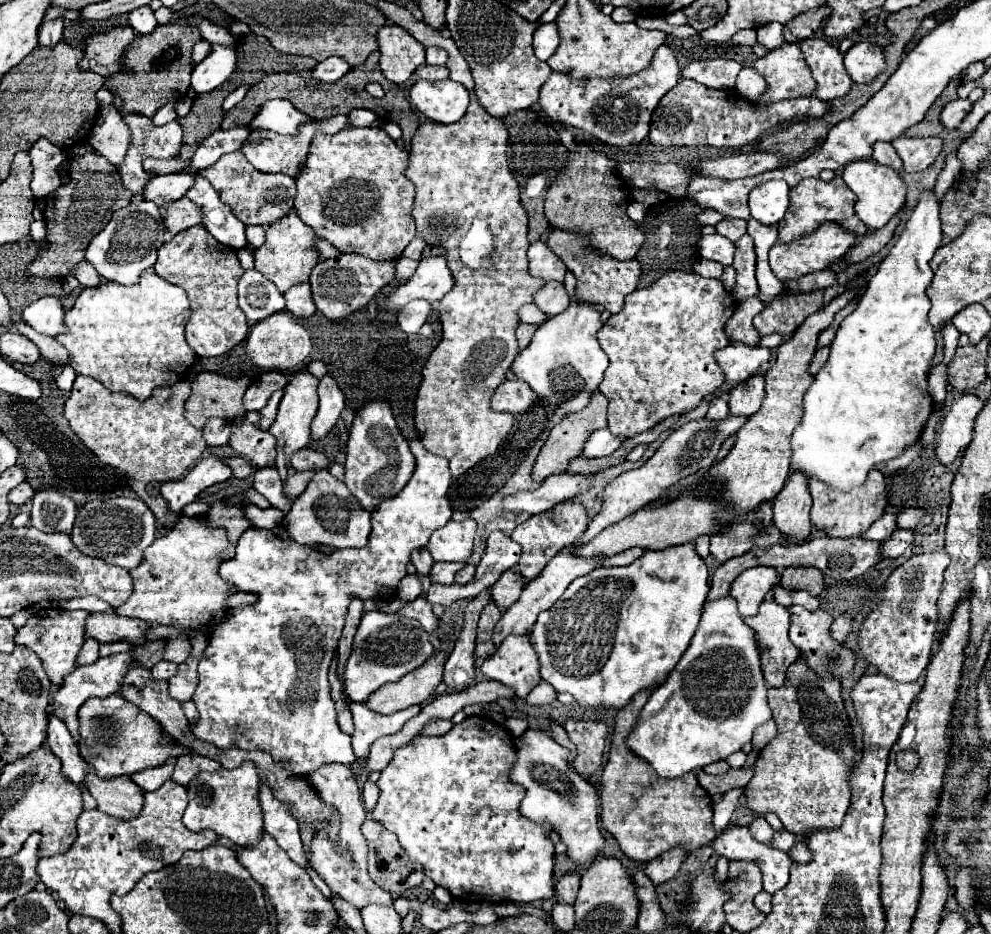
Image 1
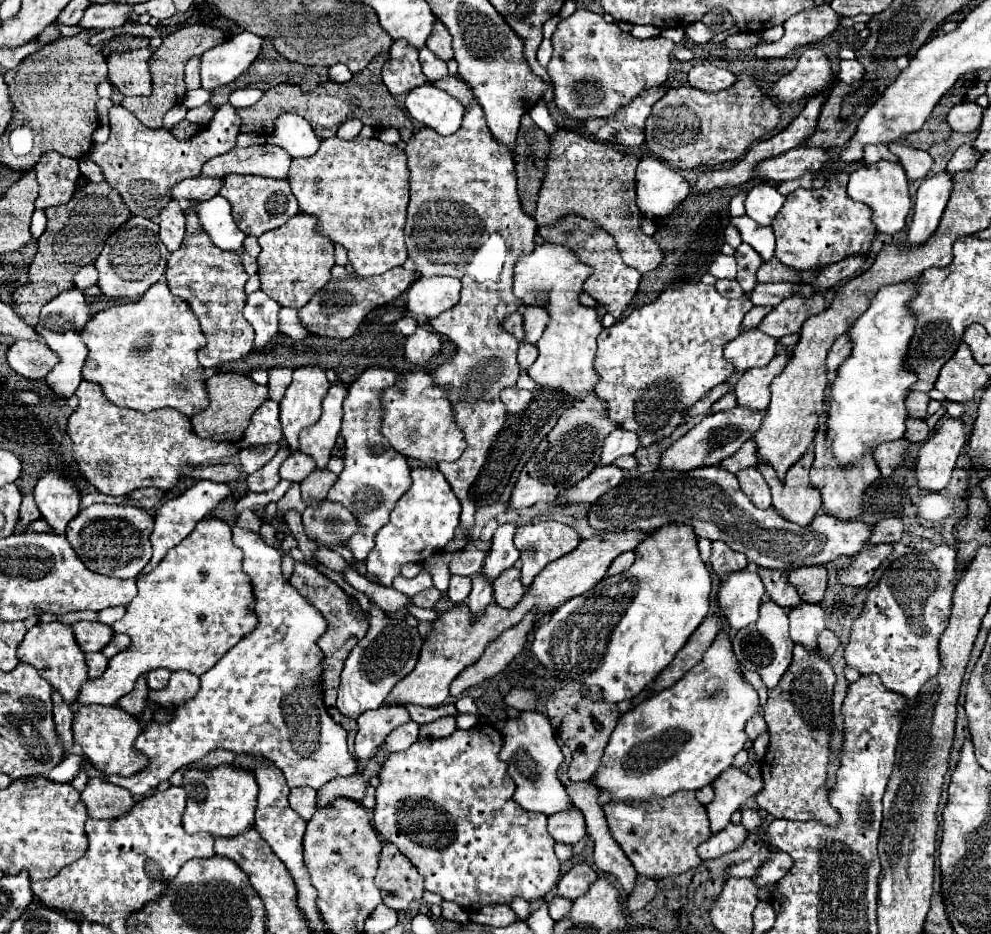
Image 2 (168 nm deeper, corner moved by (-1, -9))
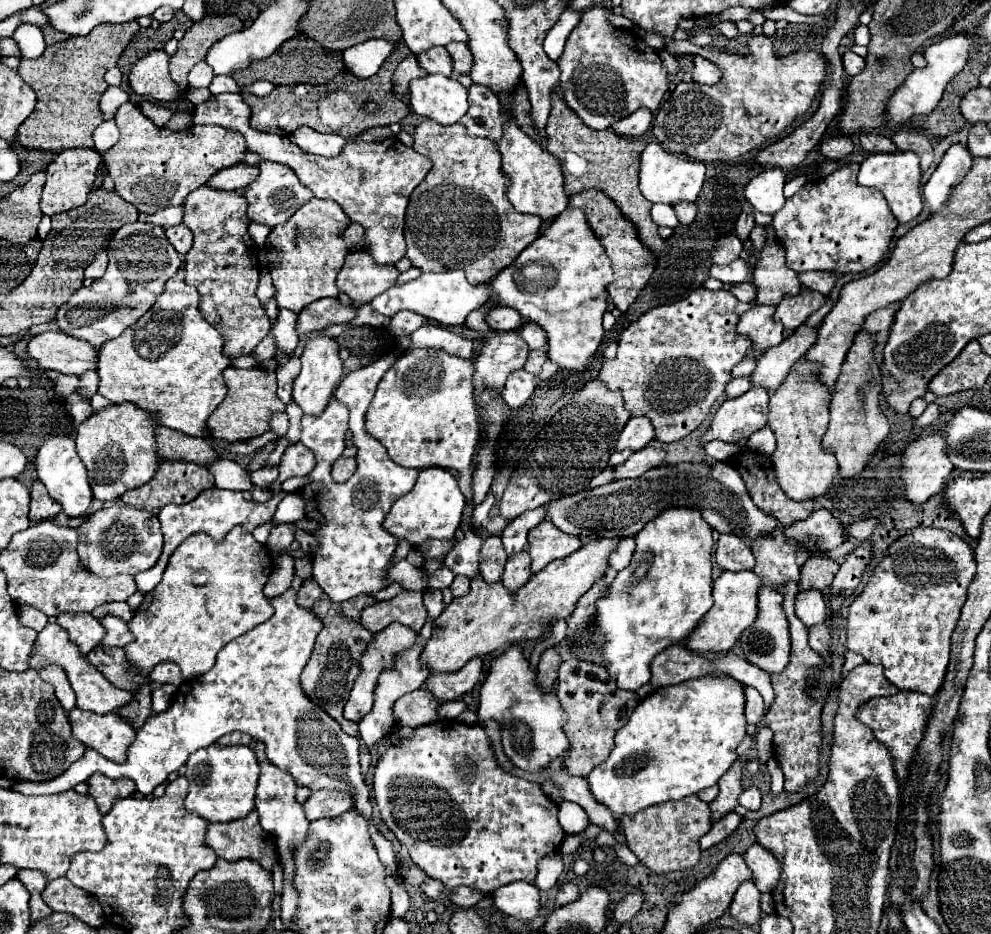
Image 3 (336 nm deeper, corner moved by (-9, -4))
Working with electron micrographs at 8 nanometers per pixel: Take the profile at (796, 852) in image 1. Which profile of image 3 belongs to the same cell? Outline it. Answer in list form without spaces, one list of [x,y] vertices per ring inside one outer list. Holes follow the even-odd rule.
[[[753,844],[743,856],[753,872],[755,886],[761,892],[771,892],[777,886],[779,876],[783,872],[783,864],[779,862],[779,858],[773,856],[773,852],[763,848],[761,844]]]

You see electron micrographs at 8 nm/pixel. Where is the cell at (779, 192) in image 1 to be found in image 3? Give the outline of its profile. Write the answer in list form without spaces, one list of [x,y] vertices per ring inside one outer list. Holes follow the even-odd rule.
[[[771,168],[763,170],[759,176],[755,176],[745,186],[745,198],[763,214],[775,214],[783,208],[785,196],[783,196],[785,176],[783,170]]]

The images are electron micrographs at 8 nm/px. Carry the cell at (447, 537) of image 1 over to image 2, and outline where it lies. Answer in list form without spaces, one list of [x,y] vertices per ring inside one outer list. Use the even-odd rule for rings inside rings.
[[[435,553],[425,561],[425,565],[429,567],[429,571],[433,575],[433,583],[441,593],[445,593],[449,587],[449,579],[451,579],[449,561],[453,555],[457,555],[457,553]]]

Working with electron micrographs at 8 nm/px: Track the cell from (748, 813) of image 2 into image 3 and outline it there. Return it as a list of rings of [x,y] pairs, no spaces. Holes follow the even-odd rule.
[[[745,788],[743,794],[739,796],[739,804],[745,806],[747,810],[757,812],[761,808],[761,792],[757,788]]]

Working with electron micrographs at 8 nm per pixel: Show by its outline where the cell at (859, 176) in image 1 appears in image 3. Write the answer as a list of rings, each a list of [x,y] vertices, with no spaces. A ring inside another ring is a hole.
[[[913,152],[871,154],[867,160],[863,160],[863,164],[859,168],[859,184],[879,190],[885,196],[885,200],[899,224],[907,224],[913,218],[917,218],[923,208],[923,202],[919,200],[919,184],[921,184],[919,158]]]

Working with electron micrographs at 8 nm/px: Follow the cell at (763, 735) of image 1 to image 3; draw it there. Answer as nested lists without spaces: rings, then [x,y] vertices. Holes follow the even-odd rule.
[[[745,687],[747,696],[747,706],[745,706],[745,716],[749,724],[759,724],[765,718],[765,704],[763,698],[755,688]]]

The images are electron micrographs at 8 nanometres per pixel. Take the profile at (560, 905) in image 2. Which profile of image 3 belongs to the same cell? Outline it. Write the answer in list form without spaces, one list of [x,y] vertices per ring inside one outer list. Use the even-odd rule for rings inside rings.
[[[567,882],[567,884],[563,884],[563,886],[559,888],[557,898],[555,898],[555,906],[557,906],[557,908],[559,908],[559,906],[565,906],[565,904],[577,900],[577,898],[579,898],[579,890],[577,890],[577,886],[575,886],[573,882]]]

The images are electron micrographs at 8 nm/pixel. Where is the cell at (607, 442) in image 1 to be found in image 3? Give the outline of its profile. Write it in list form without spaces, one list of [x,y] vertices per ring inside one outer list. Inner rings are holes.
[[[637,416],[637,418],[631,418],[627,422],[627,426],[623,428],[619,440],[617,440],[617,450],[625,450],[625,448],[631,448],[633,452],[645,448],[649,442],[653,440],[653,428],[651,428],[651,422],[645,418],[645,416]]]

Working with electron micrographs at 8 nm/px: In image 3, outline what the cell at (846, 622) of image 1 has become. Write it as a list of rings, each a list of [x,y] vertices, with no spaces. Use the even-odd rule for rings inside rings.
[[[817,624],[815,628],[809,628],[809,644],[815,652],[819,652],[827,662],[831,662],[831,630],[825,624]]]

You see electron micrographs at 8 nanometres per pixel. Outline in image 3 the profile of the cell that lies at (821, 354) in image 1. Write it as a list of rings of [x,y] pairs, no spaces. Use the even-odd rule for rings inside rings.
[[[891,304],[891,306],[887,306],[887,308],[883,308],[883,310],[877,310],[875,314],[869,314],[869,316],[865,318],[861,330],[869,332],[869,334],[871,334],[871,332],[873,332],[873,334],[879,334],[879,332],[883,334],[883,332],[887,332],[887,330],[891,328],[895,310],[897,310],[897,304]]]

